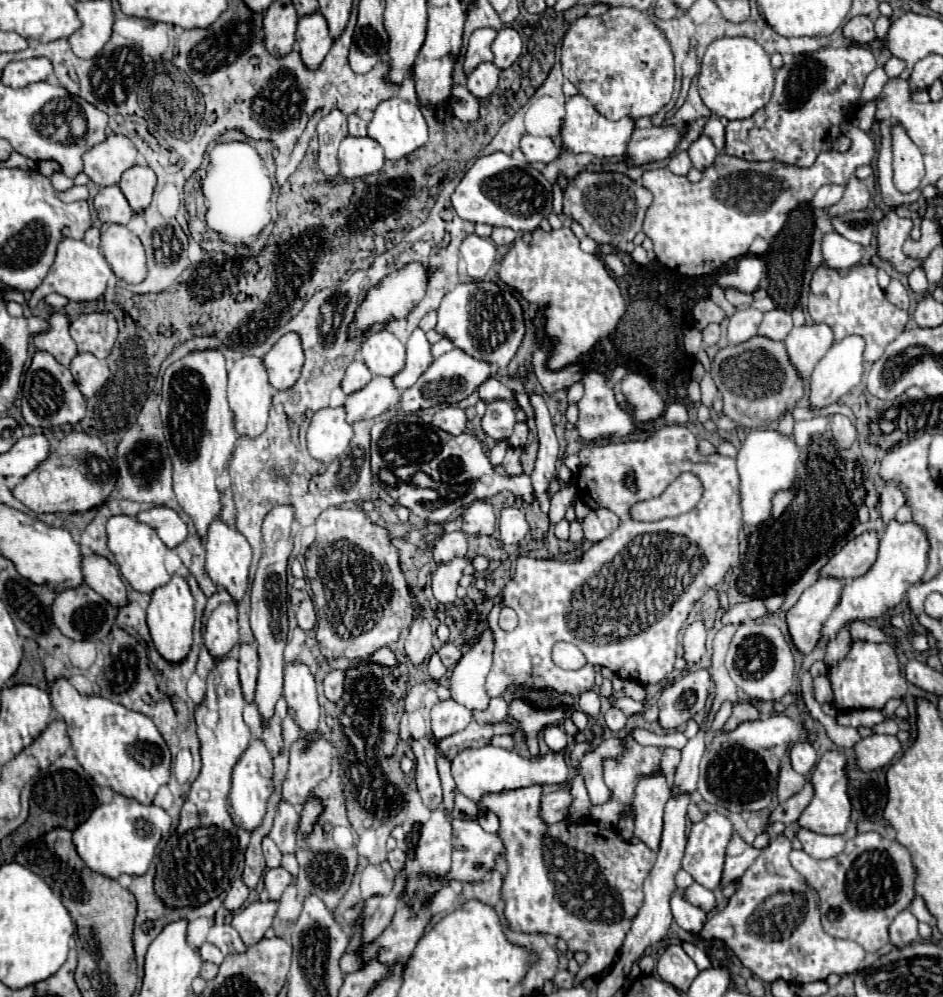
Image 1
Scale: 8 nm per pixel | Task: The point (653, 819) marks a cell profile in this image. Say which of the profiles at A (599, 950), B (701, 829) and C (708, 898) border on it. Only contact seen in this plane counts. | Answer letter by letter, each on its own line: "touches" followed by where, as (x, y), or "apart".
A: touches (647, 845)
B: apart
C: apart

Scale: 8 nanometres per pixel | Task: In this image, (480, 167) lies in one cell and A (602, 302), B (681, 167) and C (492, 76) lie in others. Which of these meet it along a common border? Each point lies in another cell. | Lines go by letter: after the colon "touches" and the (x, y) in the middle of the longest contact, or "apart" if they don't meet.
A: touches (529, 230)
B: apart
C: apart

